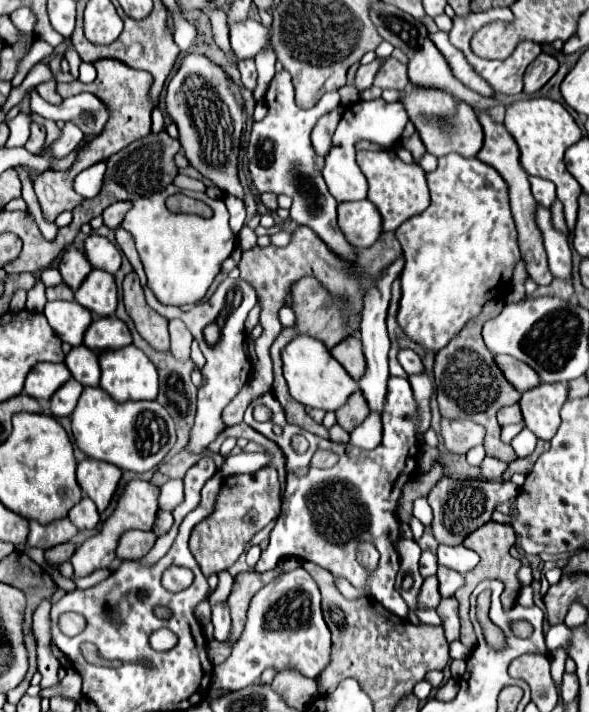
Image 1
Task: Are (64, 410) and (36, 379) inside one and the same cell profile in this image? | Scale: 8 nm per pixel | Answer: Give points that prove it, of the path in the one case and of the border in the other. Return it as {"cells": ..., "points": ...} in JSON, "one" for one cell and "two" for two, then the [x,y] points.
{"cells":"two","points":[[47,403],[51,396],[72,377]]}

